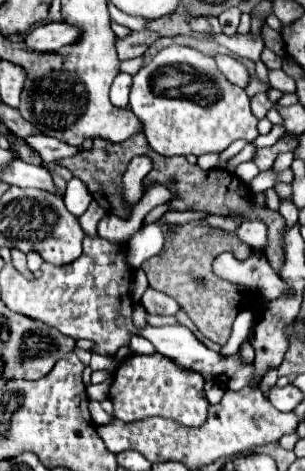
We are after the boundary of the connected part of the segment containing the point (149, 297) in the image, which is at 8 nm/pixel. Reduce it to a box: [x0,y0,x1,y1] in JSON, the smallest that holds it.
[141,288,179,316]

